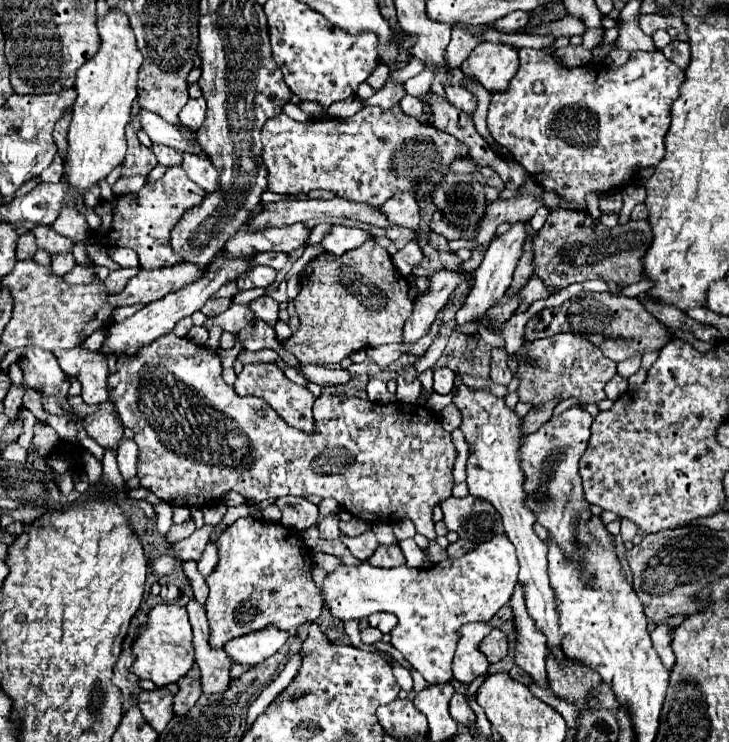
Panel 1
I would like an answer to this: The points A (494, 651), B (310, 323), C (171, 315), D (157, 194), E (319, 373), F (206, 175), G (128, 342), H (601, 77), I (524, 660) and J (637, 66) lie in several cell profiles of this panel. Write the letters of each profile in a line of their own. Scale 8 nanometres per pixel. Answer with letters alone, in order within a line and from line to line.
A
B
C G
D
E
F
H J
I

